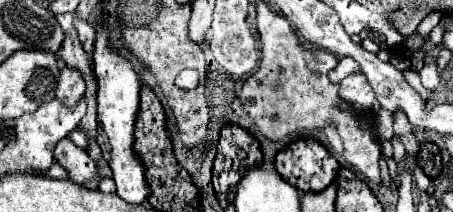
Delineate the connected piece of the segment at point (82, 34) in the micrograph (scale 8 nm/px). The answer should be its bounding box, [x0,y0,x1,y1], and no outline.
[75,18,95,70]

